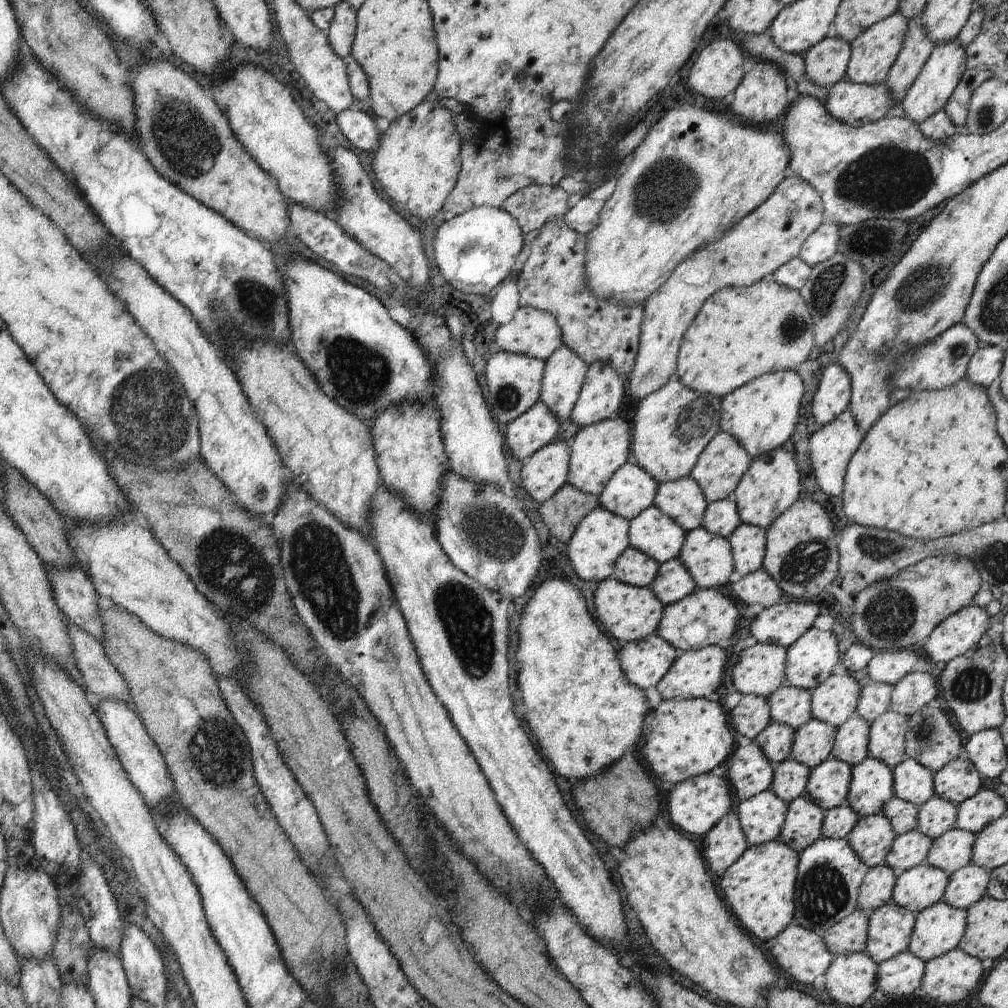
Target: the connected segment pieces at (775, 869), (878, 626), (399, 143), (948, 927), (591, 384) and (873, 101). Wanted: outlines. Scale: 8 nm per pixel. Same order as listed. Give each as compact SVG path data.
M776 839L748 847L720 877L721 894L734 918L746 932L760 940L770 940L780 934L795 913L794 889L798 876L799 853Z
M944 554L928 557L908 568L902 569L889 579L875 582L867 586L866 589L861 590L851 608L854 614L850 614L852 618L847 618L850 622L849 627L858 642L874 649L876 652L916 649L916 642L920 642L922 638L928 638L934 628L943 620L972 605L976 593L983 587L984 582L982 582L977 568L966 557Z
M440 99L435 101L422 101L408 114L393 120L389 128L381 134L379 147L374 152L372 170L375 182L383 190L388 201L402 204L410 214L428 220L439 210L442 210L446 199L457 183L457 176L461 169L460 149L462 138L453 123L451 111L440 104Z
M938 901L916 914L909 950L924 962L942 956L958 946L965 933L966 923L967 909L957 909L944 901Z
M591 362L570 420L581 429L615 416L626 391L624 381L607 362Z
M844 78L827 87L825 109L838 122L859 127L884 118L896 104L891 93L882 85L863 85Z

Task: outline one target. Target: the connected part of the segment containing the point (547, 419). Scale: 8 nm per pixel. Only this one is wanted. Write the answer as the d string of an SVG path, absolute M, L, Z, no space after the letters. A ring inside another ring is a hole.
M542 401L507 424L505 446L510 455L524 460L557 438L559 420Z

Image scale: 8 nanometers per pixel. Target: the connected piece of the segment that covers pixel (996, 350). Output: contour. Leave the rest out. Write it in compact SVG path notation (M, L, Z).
M981 344L967 364L966 378L986 389L1000 376L1002 363L1002 347Z

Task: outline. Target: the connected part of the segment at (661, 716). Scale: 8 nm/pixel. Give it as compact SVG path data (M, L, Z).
M707 698L662 699L652 712L650 736L642 754L658 780L678 784L687 778L710 773L733 753L732 723L718 701Z

